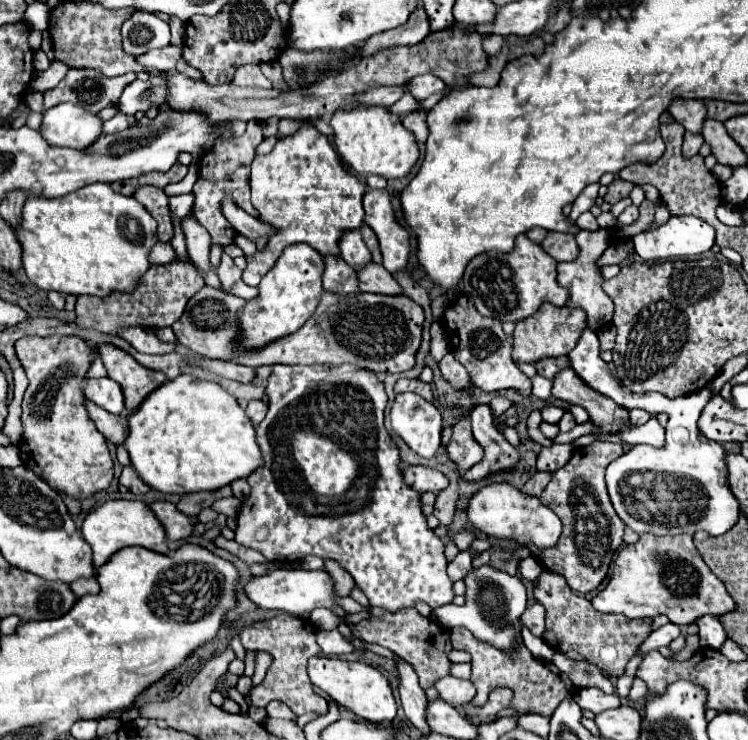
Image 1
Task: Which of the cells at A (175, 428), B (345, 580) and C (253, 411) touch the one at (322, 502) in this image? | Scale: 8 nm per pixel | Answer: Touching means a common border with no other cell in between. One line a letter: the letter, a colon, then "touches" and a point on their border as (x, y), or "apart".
A: touches (260, 453)
B: touches (343, 567)
C: touches (264, 417)

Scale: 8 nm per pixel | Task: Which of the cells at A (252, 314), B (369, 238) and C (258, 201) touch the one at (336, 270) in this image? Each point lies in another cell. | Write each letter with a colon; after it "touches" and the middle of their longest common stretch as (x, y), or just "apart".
A: touches (323, 274)
B: apart
C: touches (332, 253)

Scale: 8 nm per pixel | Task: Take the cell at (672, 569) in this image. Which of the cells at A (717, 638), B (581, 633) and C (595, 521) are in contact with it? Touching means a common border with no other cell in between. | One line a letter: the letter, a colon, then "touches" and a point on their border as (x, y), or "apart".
A: touches (706, 614)
B: touches (617, 613)
C: touches (617, 551)

